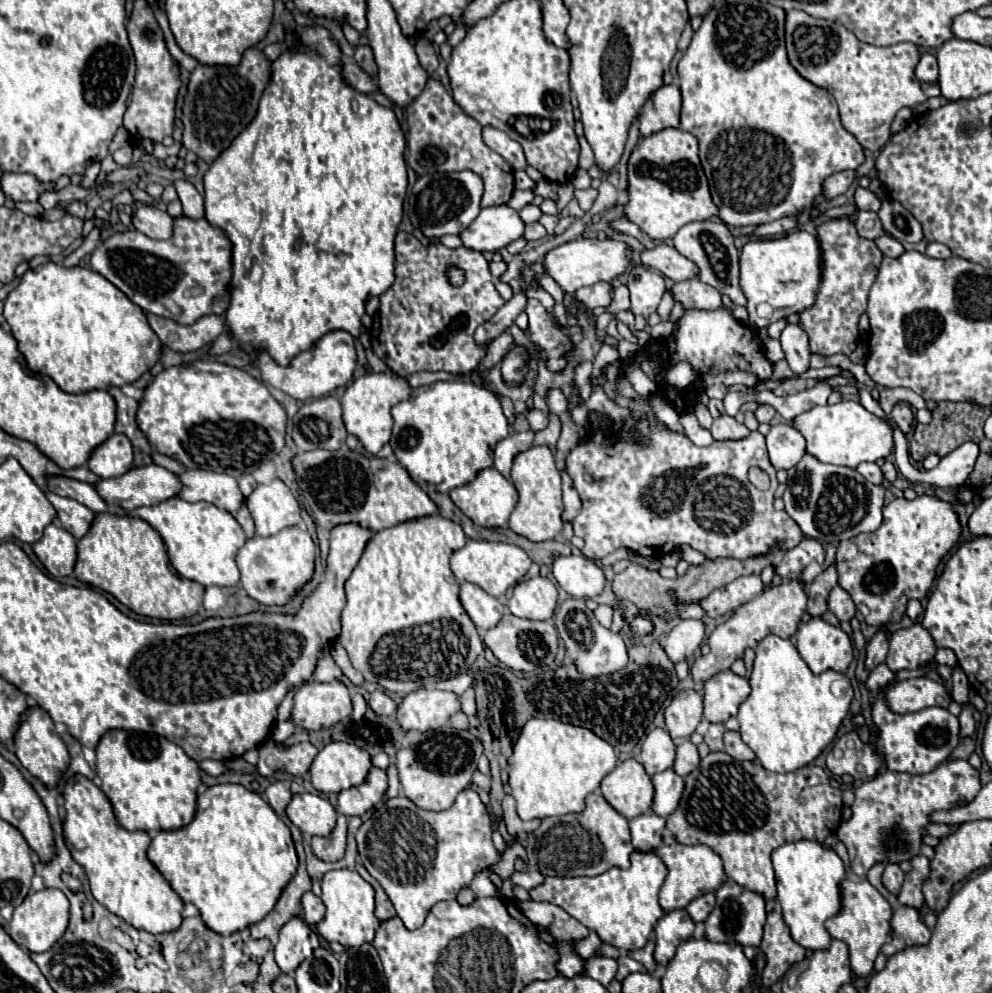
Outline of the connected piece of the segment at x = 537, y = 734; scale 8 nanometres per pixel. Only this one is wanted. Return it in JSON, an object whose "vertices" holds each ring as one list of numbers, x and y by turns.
{"vertices":[[531,718,527,722,513,746,513,754,507,760,511,796,517,802,517,814,521,820,533,818,547,818,547,816,561,816,571,812,581,812,585,808,585,796,599,790,601,780,617,766,617,754,609,742,599,738,587,728,565,724,559,720,541,720]]}

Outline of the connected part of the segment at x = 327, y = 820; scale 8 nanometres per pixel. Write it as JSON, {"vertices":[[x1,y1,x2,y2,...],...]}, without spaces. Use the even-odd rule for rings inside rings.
{"vertices":[[295,794,287,806,289,820,311,836,327,836,335,828,337,812,325,796]]}

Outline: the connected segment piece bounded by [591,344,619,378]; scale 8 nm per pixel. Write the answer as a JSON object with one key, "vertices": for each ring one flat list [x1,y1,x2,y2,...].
{"vertices":[[603,344,593,361,592,378,601,375,602,369,606,364,611,364,619,358,618,351,607,344]]}

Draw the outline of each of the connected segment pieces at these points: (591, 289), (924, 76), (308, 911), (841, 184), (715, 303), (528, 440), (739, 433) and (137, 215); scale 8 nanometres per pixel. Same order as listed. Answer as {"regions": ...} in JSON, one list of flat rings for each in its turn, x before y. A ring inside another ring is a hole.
{"regions":[[[597,282,595,286,587,286,587,288,581,288,575,298,579,302,583,302,585,306,589,308,597,308,597,306,603,306,607,308,611,304,611,284,607,282]],[[921,54,921,60,915,68,915,76,919,82,935,82,937,80,937,58,933,54]],[[313,892,303,894,301,898,301,916,309,926,315,926,319,920,323,920,325,916,325,904,321,902,319,896,315,896]],[[843,170,843,172,831,174,831,178,827,178,827,182,823,182,823,196,835,198,839,194,845,194,847,188,853,184,855,174,857,174,855,170]],[[699,280,675,283,671,288,671,296,675,302,679,302,683,306,683,310,691,310,691,308,719,310,719,308,725,308,721,302,721,294,715,288,711,288]],[[511,432,505,440,501,440,495,448,495,468,509,480,511,478,511,464,515,454,527,450,533,444,533,432]],[[721,414,719,418,713,420,711,434,715,440,739,440,739,438,745,438,749,434,749,430,743,422,737,422,735,418]],[[149,204,135,208,131,214,131,220,133,220,133,226,149,238,167,240,173,234,173,218,167,212,153,208]]]}

